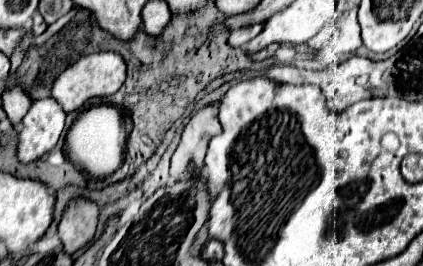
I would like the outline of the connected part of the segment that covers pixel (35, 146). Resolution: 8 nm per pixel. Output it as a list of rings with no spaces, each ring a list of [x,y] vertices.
[[[54,98],[34,102],[18,126],[18,162],[30,164],[50,152],[60,138],[64,118]]]

